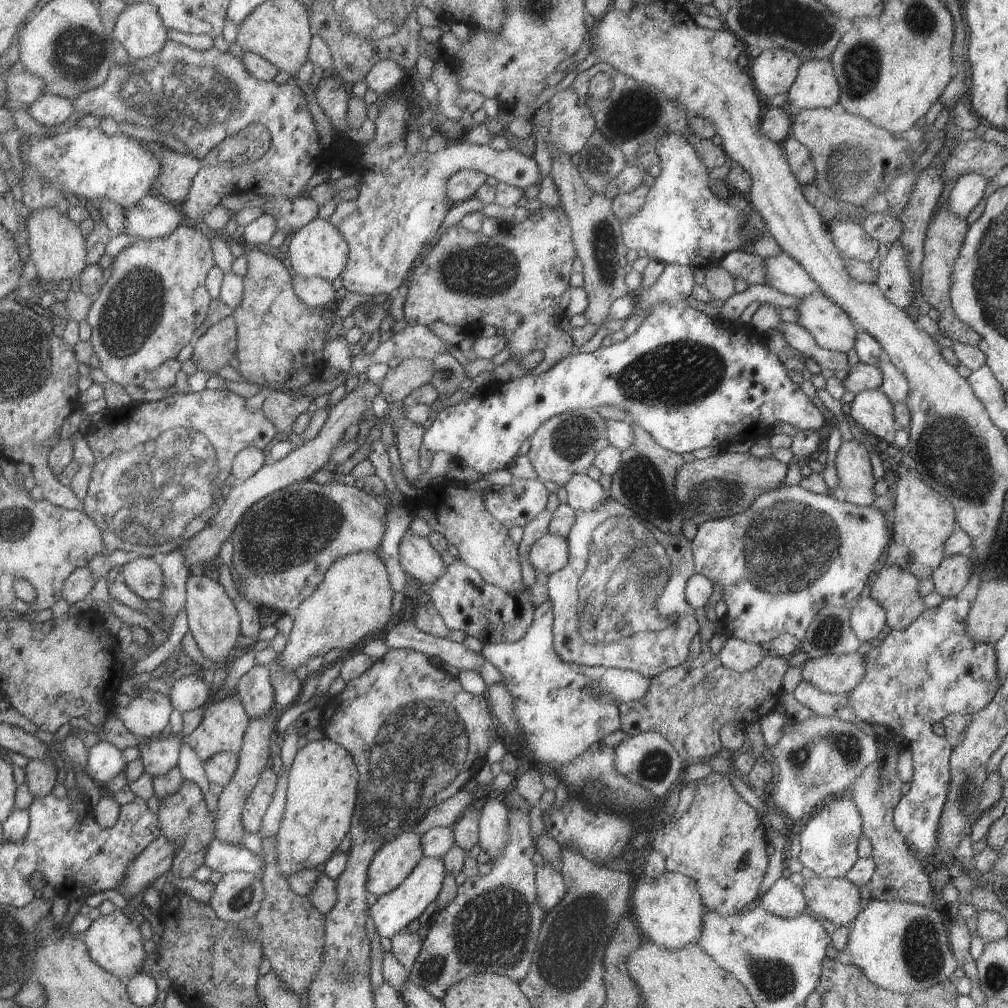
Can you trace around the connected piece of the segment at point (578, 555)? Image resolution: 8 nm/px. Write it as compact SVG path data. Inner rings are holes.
M610 495L604 502L600 502L594 510L576 510L575 511L575 521L574 526L572 526L568 536L566 536L566 540L568 540L568 564L562 568L562 570L558 570L558 572L554 572L549 575L549 579L547 582L548 592L549 592L549 599L552 603L552 610L554 613L554 620L553 620L553 633L554 633L554 650L556 654L558 654L558 658L562 660L562 662L567 662L568 664L575 664L575 665L586 665L588 667L592 666L600 666L600 667L616 667L617 669L630 669L631 671L639 672L640 674L646 676L646 678L654 678L658 676L660 673L666 672L669 668L677 667L679 664L686 662L688 657L690 657L690 642L692 642L692 638L694 635L699 632L699 624L697 621L696 616L694 615L695 608L690 606L688 600L686 600L685 595L685 588L688 582L688 579L696 573L695 569L695 562L692 552L692 545L691 542L681 534L672 534L666 533L662 530L657 529L654 526L649 526L646 522L636 516L633 510L630 510L628 506L624 506L624 504L620 504L618 500L614 500Z

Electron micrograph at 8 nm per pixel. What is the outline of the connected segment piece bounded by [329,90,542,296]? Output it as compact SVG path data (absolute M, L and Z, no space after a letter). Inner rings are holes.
M406 90L399 95L391 95L380 108L375 120L375 138L368 145L355 145L345 154L339 155L341 166L354 173L361 173L364 180L357 184L359 195L356 200L339 201L329 217L340 231L349 246L349 258L342 272L343 286L354 294L390 294L398 290L406 279L410 267L420 253L430 244L451 209L446 183L450 177L461 170L476 170L484 175L496 178L500 183L510 184L514 188L527 189L532 184L540 184L541 172L534 157L526 156L516 149L494 150L488 144L478 145L459 140L447 142L446 146L434 153L426 150L411 154L407 151L406 136L412 129L412 121L419 110L418 101L409 99Z

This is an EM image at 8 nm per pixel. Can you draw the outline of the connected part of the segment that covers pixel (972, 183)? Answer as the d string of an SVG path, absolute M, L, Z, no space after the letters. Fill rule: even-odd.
M976 172L960 176L948 196L948 210L954 212L954 216L967 217L984 198L986 182L988 179Z

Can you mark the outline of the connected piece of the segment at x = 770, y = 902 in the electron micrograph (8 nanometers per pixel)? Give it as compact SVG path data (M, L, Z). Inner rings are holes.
M781 877L772 884L762 898L766 912L780 918L798 918L808 912L807 900L802 889L790 877Z

